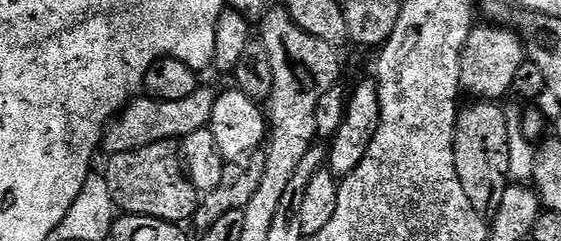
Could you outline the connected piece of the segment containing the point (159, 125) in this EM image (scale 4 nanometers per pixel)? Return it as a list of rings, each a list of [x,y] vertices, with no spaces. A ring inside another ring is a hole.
[[[197,87],[194,95],[186,95],[186,99],[155,101],[147,95],[137,96],[108,122],[104,130],[103,152],[106,151],[105,154],[108,155],[129,153],[150,143],[175,142],[177,139],[182,139],[194,131],[205,128],[211,122],[215,102],[216,93],[204,87]]]

